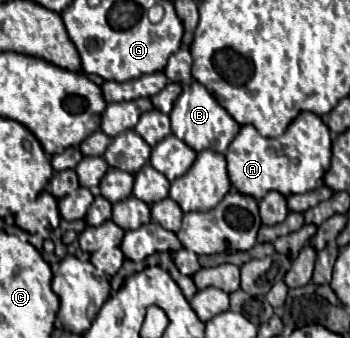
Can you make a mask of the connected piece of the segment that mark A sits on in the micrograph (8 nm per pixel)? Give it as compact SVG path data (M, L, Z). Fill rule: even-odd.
M311 111L299 113L283 137L261 137L253 125L243 125L229 145L225 159L231 185L239 193L251 195L255 199L261 199L269 191L279 191L285 197L293 193L307 193L317 187L317 181L331 165L329 127Z

